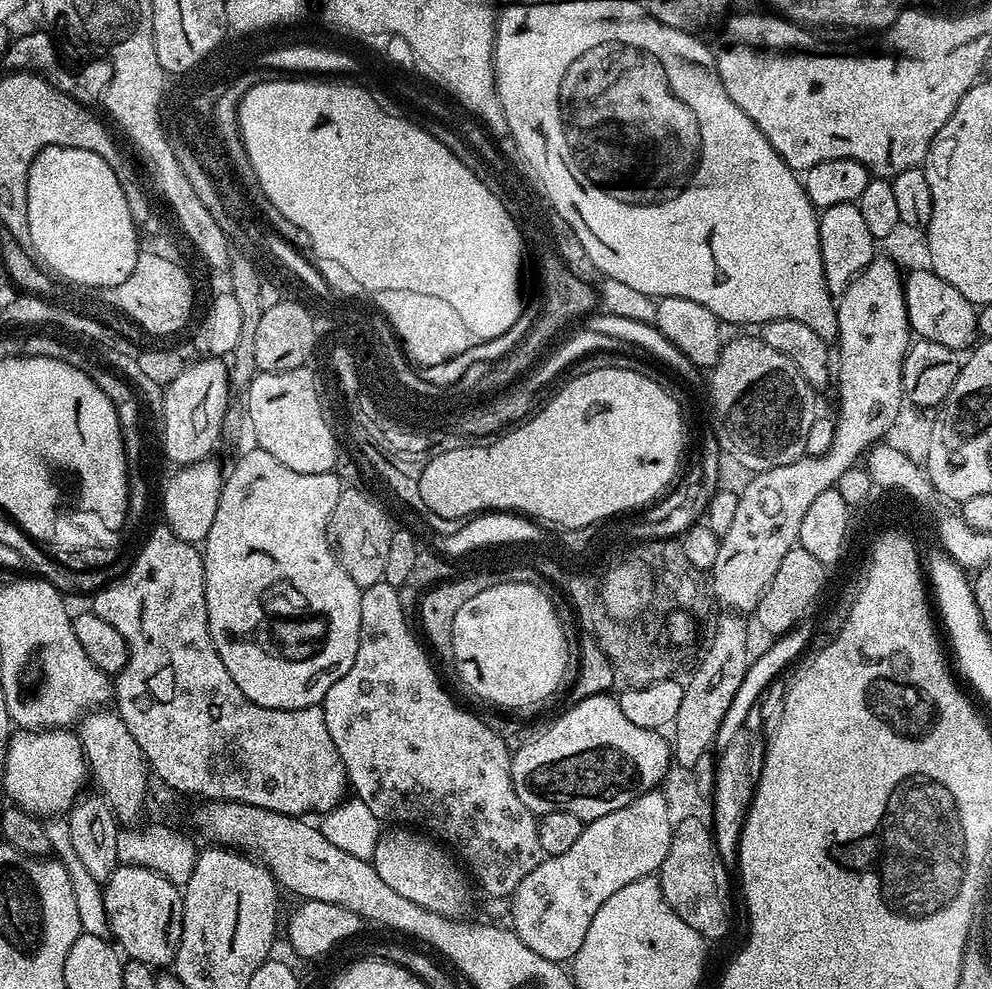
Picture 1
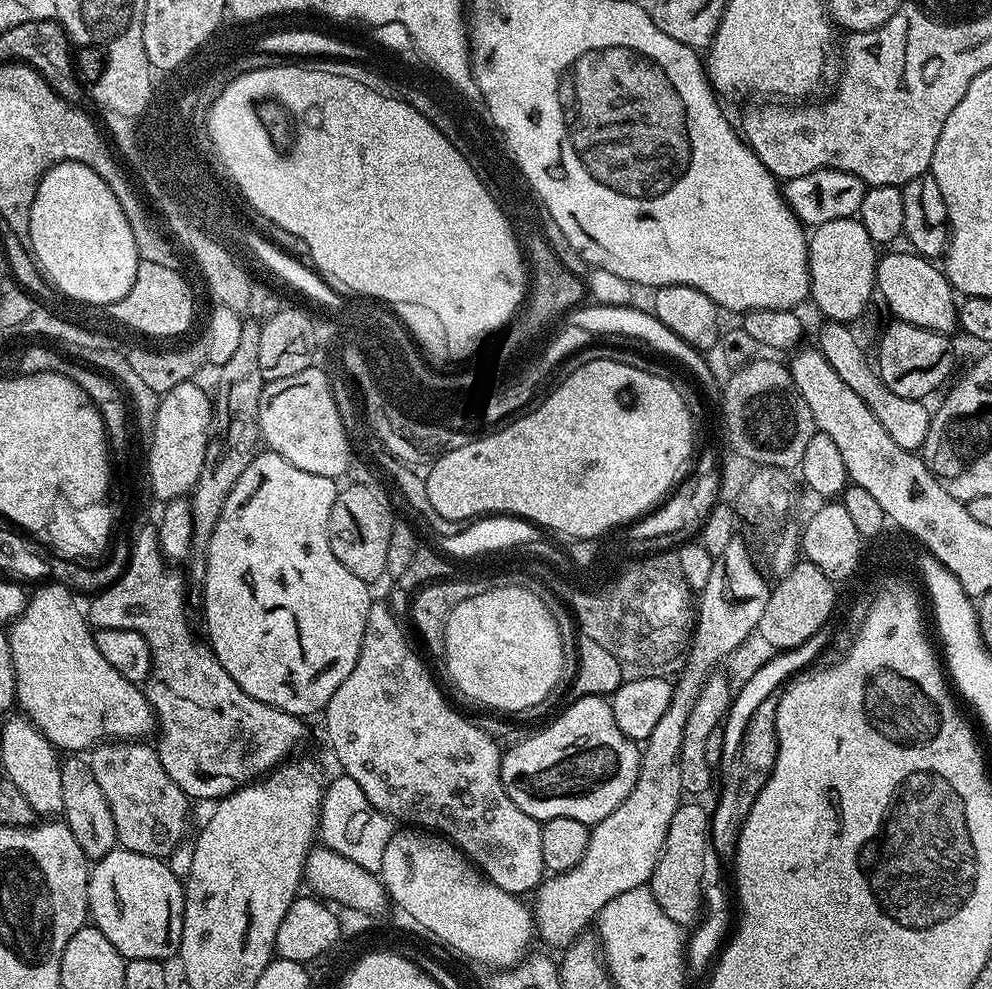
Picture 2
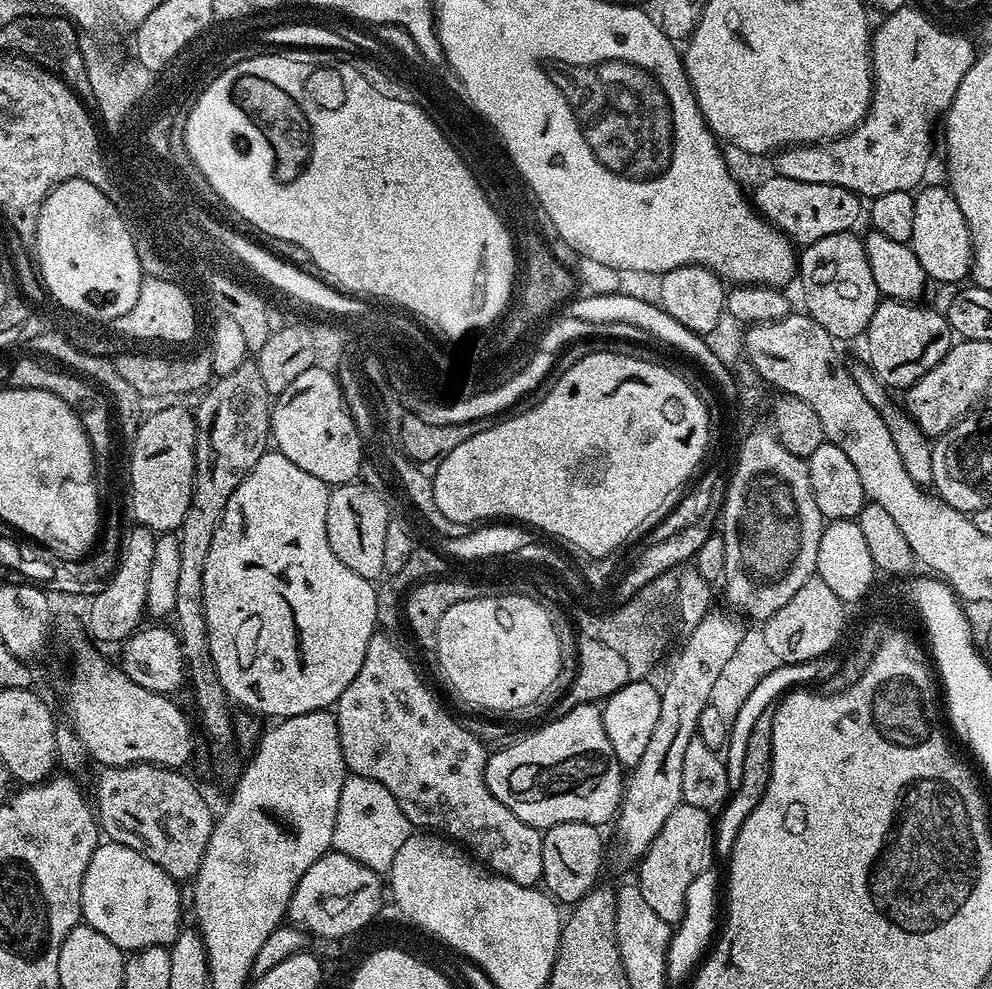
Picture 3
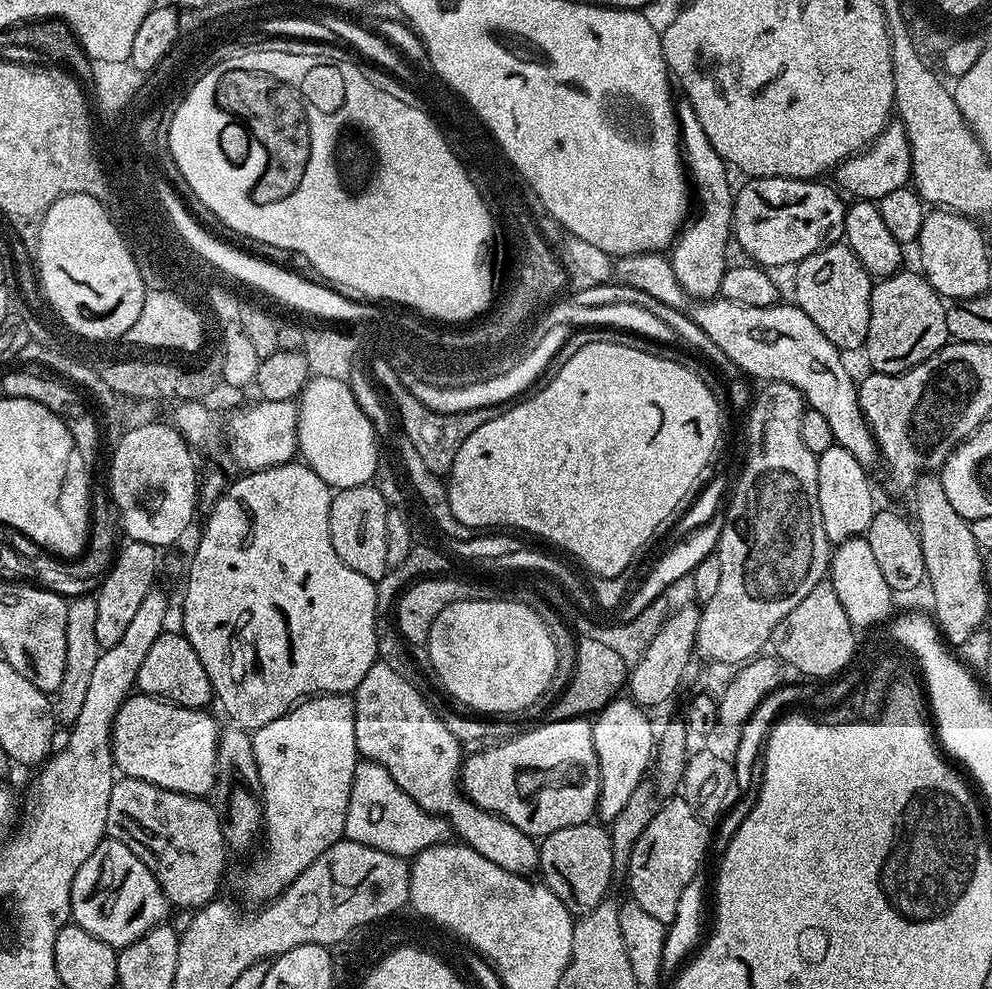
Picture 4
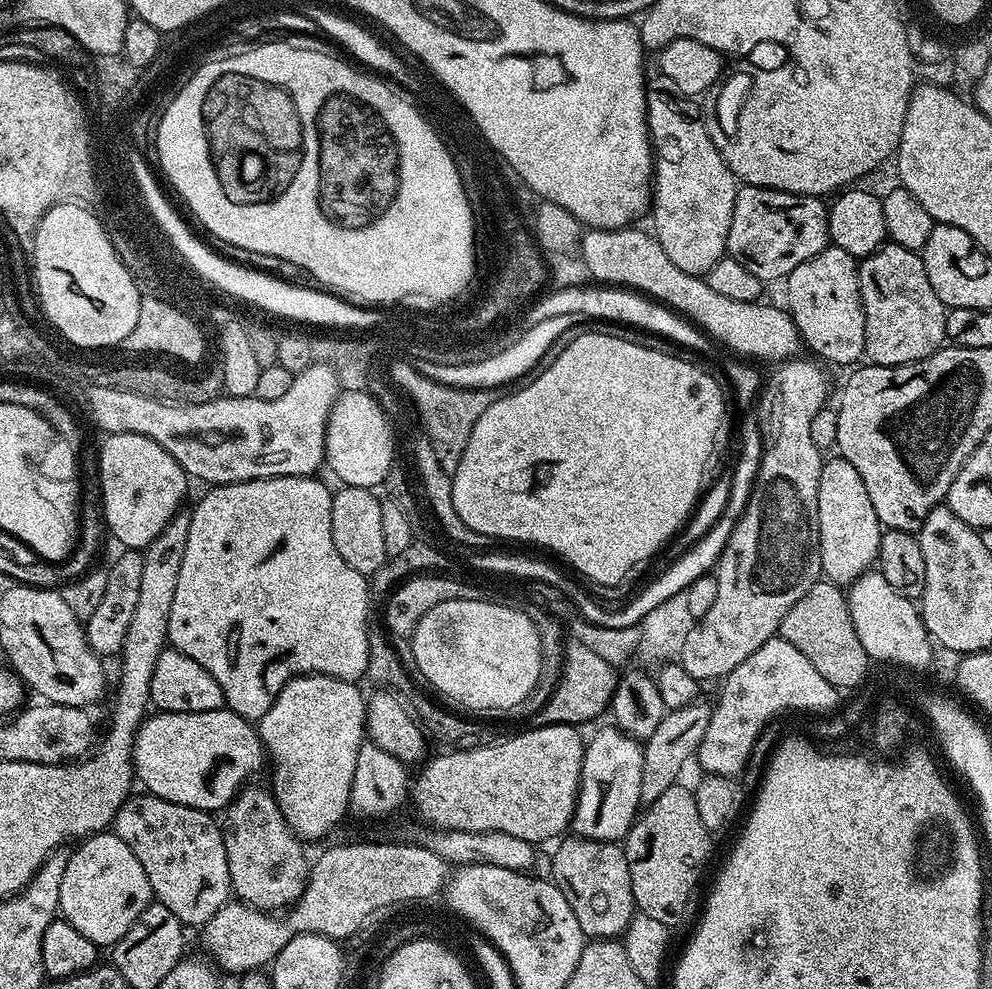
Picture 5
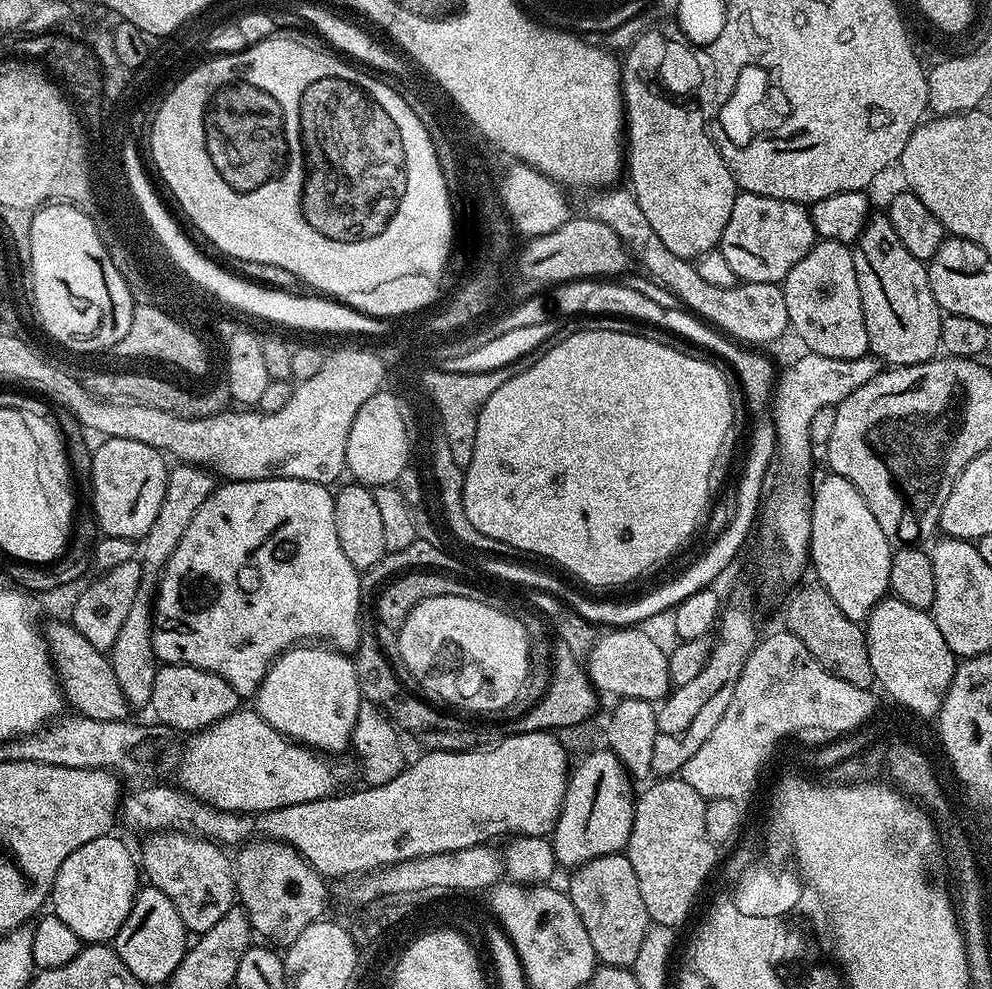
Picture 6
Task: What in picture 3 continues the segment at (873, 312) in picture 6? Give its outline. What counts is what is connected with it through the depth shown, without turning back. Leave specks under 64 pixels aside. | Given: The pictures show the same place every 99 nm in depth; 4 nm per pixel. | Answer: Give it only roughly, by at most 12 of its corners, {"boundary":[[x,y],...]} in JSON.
{"boundary":[[884,298],[866,364],[907,390],[953,346],[943,311]]}

